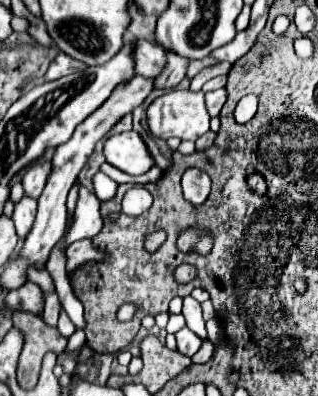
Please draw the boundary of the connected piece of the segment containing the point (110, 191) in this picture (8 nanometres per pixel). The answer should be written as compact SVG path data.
M97 172L93 176L93 192L99 200L109 200L111 196L115 196L115 190L117 190L117 184L111 178L107 178L107 174Z

